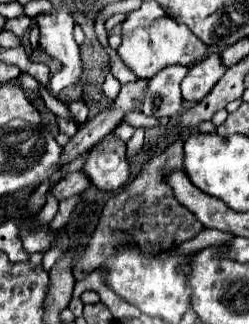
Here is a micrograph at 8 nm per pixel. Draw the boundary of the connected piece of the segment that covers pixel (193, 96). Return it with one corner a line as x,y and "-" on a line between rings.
217,52
207,54
199,64
193,64
183,78
181,94
187,102
201,102
211,88
217,84
217,80
225,74
227,66
223,64
221,56

